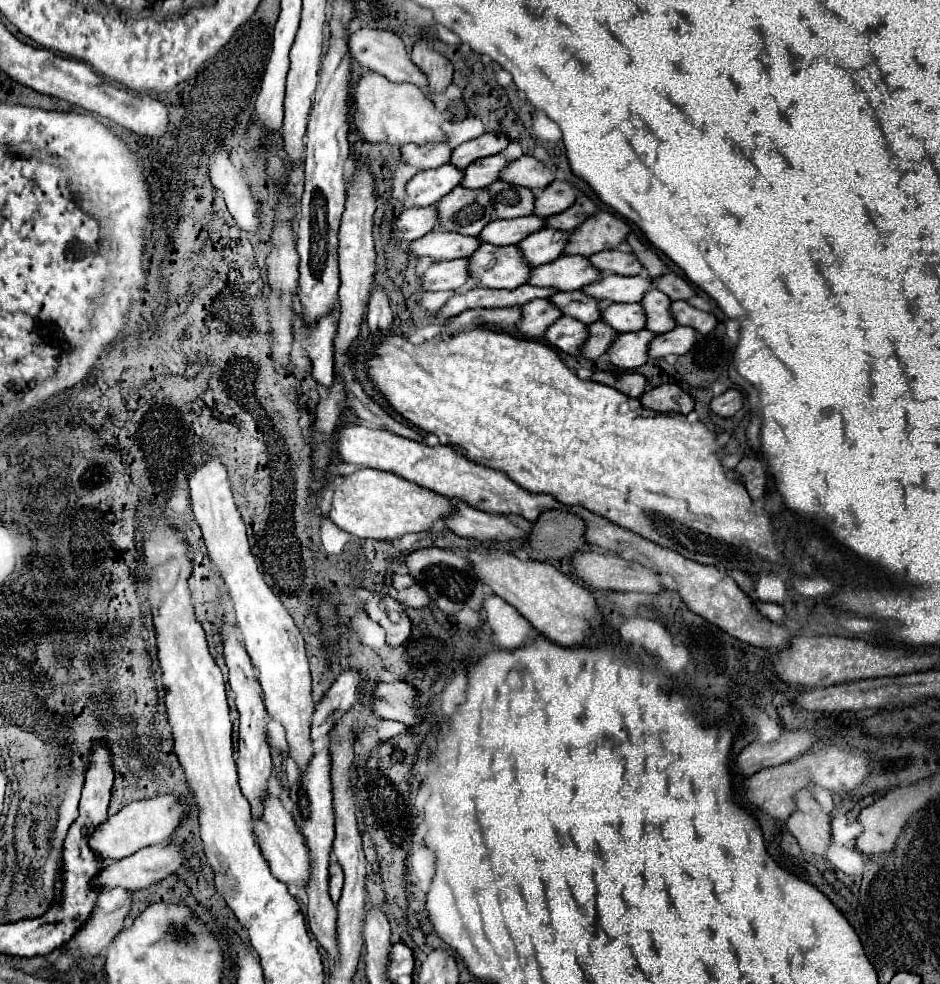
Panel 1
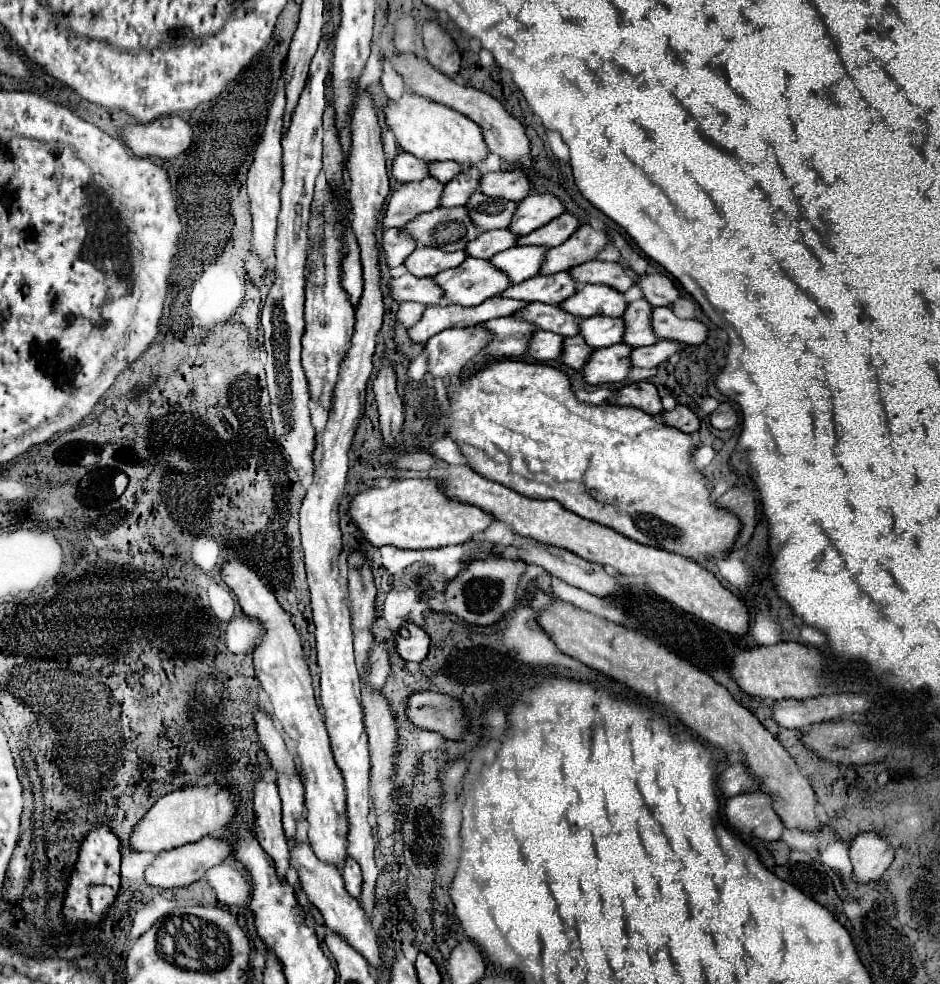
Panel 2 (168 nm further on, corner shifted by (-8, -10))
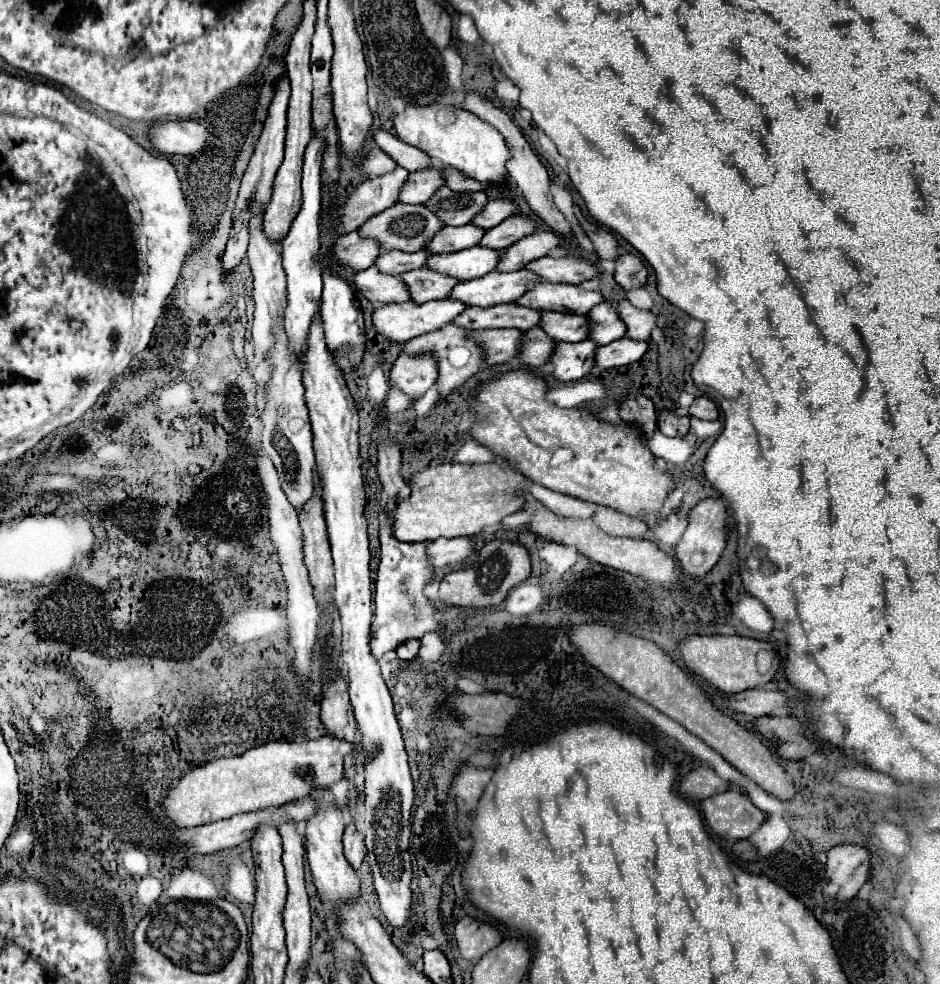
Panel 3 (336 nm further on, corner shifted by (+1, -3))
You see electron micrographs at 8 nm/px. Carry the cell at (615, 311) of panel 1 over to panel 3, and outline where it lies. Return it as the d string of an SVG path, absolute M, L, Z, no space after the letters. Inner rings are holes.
M541 311L541 325L539 325L553 341L577 343L585 341L589 333L589 323L585 315L563 315L555 311Z

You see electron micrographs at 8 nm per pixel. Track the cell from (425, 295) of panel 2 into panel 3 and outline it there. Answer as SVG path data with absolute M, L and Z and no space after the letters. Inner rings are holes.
M375 267L355 273L353 285L367 297L371 303L401 303L409 301L409 291L397 275L377 273Z

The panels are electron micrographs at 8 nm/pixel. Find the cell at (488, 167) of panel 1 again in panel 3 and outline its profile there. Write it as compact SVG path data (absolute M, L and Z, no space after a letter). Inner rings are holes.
M435 169L409 173L409 181L401 187L401 203L425 203L443 185L441 175Z

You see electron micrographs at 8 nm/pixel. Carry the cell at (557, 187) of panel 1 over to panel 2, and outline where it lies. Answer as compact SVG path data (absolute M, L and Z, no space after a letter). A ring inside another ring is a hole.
M530 194L526 200L520 202L510 232L516 234L530 234L542 224L548 224L550 220L558 218L562 212L566 212L562 200L554 194Z

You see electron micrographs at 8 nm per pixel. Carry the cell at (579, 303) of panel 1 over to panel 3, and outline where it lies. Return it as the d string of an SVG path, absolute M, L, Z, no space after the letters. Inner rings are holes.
M513 303L495 305L489 309L467 307L465 313L455 317L453 321L453 325L463 329L521 329L521 331L537 327L537 323L539 311L517 307Z

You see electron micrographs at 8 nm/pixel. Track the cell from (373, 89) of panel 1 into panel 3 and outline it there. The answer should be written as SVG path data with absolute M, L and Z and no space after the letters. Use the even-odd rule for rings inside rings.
M441 103L427 107L407 105L405 113L395 117L395 129L399 139L427 153L431 161L453 167L485 187L501 185L507 181L505 163L509 161L509 149L501 133L465 109L455 109Z

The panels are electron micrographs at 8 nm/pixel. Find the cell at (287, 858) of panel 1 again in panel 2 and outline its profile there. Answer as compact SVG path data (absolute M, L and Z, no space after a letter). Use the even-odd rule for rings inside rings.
M294 840L294 844L290 844L290 868L294 868L296 874L300 876L298 880L300 880L302 892L320 910L326 926L332 932L338 932L340 936L344 936L350 942L350 946L354 946L368 960L370 966L380 968L382 966L382 954L380 954L380 946L378 946L372 922L368 920L368 916L360 908L358 900L352 898L344 890L344 880L342 880L340 870L334 868L334 864L326 864L326 862L318 860L318 856L314 856L314 850L310 848L310 844L302 842L302 840Z

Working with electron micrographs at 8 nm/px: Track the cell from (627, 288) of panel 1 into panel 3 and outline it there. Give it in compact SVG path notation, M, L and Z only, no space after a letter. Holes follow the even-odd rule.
M537 281L525 297L519 297L515 305L543 311L559 311L559 313L575 313L585 315L593 305L601 303L603 295L599 291L585 291L575 285L555 285L547 281Z

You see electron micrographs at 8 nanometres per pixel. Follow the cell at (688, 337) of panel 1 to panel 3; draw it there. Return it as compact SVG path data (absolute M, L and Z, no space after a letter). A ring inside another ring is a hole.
M623 337L609 345L597 347L597 367L611 369L611 367L629 365L633 361L639 361L645 351L647 351L647 341L633 341Z

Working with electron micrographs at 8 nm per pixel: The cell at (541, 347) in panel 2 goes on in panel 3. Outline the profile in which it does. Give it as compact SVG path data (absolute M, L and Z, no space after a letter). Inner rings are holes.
M487 329L487 331L467 331L469 339L477 339L483 349L483 359L487 365L507 363L519 353L523 331L519 329Z

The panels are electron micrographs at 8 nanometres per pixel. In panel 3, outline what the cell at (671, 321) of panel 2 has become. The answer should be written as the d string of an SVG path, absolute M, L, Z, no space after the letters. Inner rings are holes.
M621 299L617 305L617 315L627 327L627 337L635 341L647 341L651 337L653 327L657 325L657 315L653 311L643 311L633 307L627 299Z

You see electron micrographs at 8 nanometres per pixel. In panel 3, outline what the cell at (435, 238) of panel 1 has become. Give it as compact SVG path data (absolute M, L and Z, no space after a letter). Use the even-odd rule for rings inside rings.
M385 251L377 257L375 261L375 267L381 271L381 273L389 273L389 275L401 275L405 271L413 271L413 269L419 269L421 265L425 265L427 257L431 253L423 253L423 251L417 251L417 253L405 253L405 251Z

